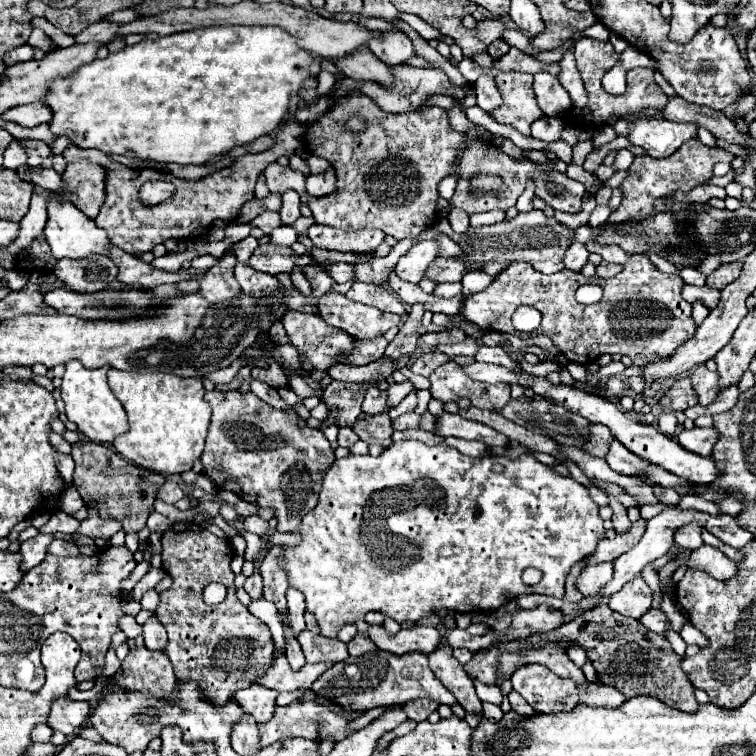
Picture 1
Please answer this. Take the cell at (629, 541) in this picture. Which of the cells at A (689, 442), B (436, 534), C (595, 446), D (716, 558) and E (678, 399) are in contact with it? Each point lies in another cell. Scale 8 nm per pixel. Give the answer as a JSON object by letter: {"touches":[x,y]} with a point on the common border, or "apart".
{"A":"apart","B":{"touches":[595,548]},"C":"apart","D":"apart","E":"apart"}

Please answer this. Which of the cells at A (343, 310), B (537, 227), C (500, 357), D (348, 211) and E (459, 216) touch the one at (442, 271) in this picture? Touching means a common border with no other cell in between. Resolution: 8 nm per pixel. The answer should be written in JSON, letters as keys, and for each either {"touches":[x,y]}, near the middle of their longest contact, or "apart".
{"A":"apart","B":{"touches":[464,264]},"C":"apart","D":"apart","E":"apart"}

